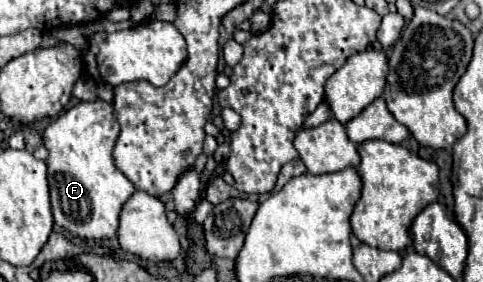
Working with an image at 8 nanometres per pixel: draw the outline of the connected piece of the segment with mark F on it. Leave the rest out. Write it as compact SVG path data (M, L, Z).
M103 99L79 101L43 131L43 145L49 151L47 179L55 223L83 241L111 239L117 233L123 203L135 193L133 183L113 161L117 137L119 123L113 105Z

